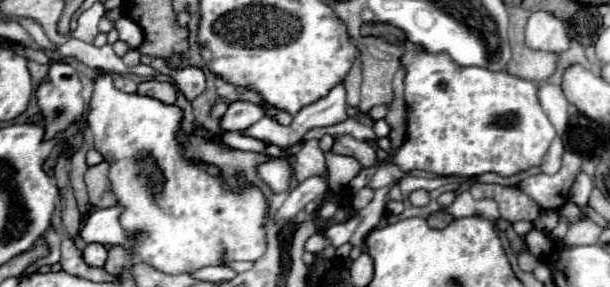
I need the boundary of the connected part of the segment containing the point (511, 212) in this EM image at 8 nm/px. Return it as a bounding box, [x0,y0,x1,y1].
[481,184,541,222]

